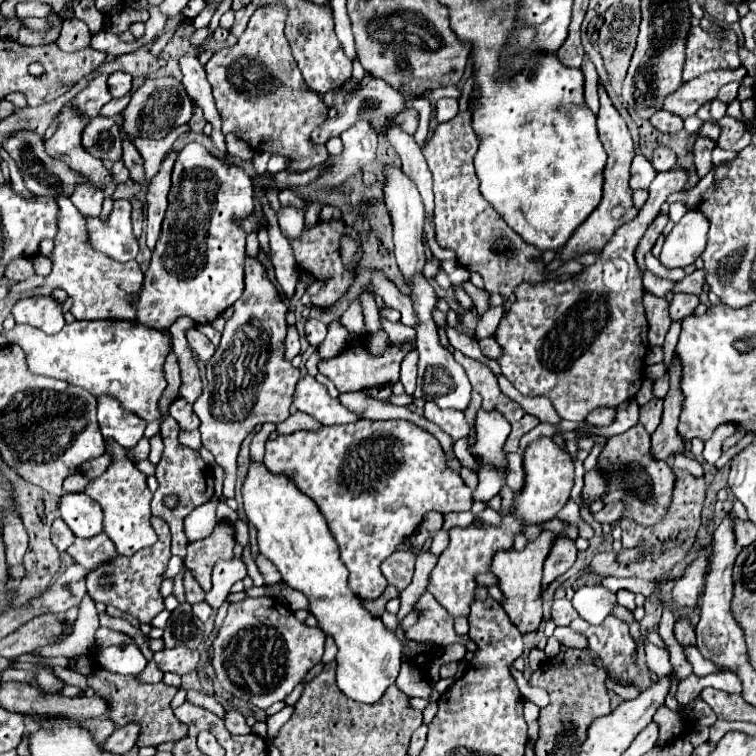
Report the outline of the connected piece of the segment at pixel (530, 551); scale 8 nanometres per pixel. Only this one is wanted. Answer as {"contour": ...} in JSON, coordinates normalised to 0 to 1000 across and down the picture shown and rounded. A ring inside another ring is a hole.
{"contour":[[[720,701],[712,712],[698,714],[696,725],[690,730],[685,728],[661,728],[656,730],[656,735],[651,738],[651,759],[659,765],[659,775],[667,786],[664,791],[664,802],[669,807],[669,812],[675,815],[675,820],[683,825],[683,831],[690,839],[701,839],[709,836],[714,823],[717,823],[717,778],[714,778],[714,767],[717,767],[717,746],[722,741],[722,735],[728,733],[728,725],[735,714],[735,706],[728,701]]]}

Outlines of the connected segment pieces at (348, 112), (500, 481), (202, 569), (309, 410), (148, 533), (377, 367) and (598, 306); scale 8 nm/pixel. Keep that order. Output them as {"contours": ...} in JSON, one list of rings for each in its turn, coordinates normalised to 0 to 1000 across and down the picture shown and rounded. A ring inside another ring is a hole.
{"contours":[[[[484,101],[471,119],[458,119],[458,114],[452,114],[442,122],[434,122],[426,132],[431,135],[434,143],[444,143],[447,151],[437,159],[429,159],[429,164],[423,164],[423,169],[418,169],[418,175],[413,175],[413,190],[431,190],[437,183],[450,180],[458,169],[463,169],[474,159],[495,159],[500,153],[516,153],[516,151],[532,148],[537,143],[532,124],[526,119],[521,119],[516,111],[511,111],[508,106],[495,103],[495,101]]],[[[632,542],[627,550],[627,571],[630,571],[630,582],[624,587],[619,587],[619,595],[624,598],[624,603],[632,606],[635,611],[635,622],[632,622],[632,646],[627,648],[627,664],[646,664],[648,659],[653,659],[667,640],[667,630],[669,630],[669,619],[672,619],[672,608],[669,608],[669,598],[667,598],[667,587],[675,577],[675,558],[661,548],[661,545],[643,545],[643,542]]],[[[288,690],[278,709],[259,714],[249,722],[246,749],[254,757],[257,767],[265,772],[270,783],[278,783],[280,770],[278,759],[288,741],[304,741],[310,738],[310,720],[312,720],[312,704],[304,690]]],[[[405,497],[392,508],[389,537],[397,545],[410,548],[413,553],[426,558],[429,563],[460,561],[460,558],[471,558],[479,553],[476,548],[452,537],[447,529],[439,529],[434,524],[431,513],[426,508],[421,508],[413,497]]],[[[143,585],[143,598],[151,603],[151,611],[143,616],[140,627],[122,635],[114,643],[114,653],[122,656],[135,669],[138,677],[138,704],[151,717],[156,733],[175,735],[190,722],[206,720],[206,704],[198,696],[198,661],[201,651],[193,643],[193,630],[180,619],[177,611],[167,606],[167,595],[156,587]]],[[[481,455],[476,458],[460,458],[452,468],[447,468],[444,474],[437,474],[437,476],[429,476],[421,481],[421,492],[429,495],[431,500],[439,503],[439,508],[444,511],[444,516],[450,521],[455,519],[476,519],[476,516],[487,516],[487,513],[495,513],[495,511],[508,511],[508,508],[519,508],[524,505],[529,497],[529,479],[532,474],[540,468],[542,458],[540,455],[516,455],[505,471],[492,471]]],[[[884,225],[868,230],[860,243],[857,265],[847,275],[844,286],[831,296],[820,299],[817,307],[807,315],[804,325],[796,328],[788,347],[772,354],[767,362],[746,373],[717,373],[717,376],[688,376],[683,381],[683,399],[675,405],[672,415],[664,418],[659,437],[653,442],[656,452],[664,460],[659,474],[664,495],[688,516],[693,524],[722,524],[733,534],[743,556],[772,558],[775,550],[791,537],[810,537],[836,529],[849,511],[849,481],[857,466],[857,426],[849,405],[849,360],[839,344],[841,323],[847,320],[854,302],[870,286],[873,272],[889,254],[899,254],[907,243],[910,230],[902,225]],[[735,405],[733,418],[722,418],[722,407]]]]}

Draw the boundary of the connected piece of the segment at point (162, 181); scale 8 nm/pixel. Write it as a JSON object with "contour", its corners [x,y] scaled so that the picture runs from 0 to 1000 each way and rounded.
{"contour":[[[225,198],[220,204],[217,214],[212,217],[209,230],[196,243],[196,254],[193,254],[193,267],[196,267],[196,278],[193,278],[193,323],[196,323],[198,331],[204,331],[206,317],[212,312],[217,280],[220,280],[220,272],[222,272],[225,230],[228,230],[228,220],[233,214],[233,206],[235,204],[230,198]]]}

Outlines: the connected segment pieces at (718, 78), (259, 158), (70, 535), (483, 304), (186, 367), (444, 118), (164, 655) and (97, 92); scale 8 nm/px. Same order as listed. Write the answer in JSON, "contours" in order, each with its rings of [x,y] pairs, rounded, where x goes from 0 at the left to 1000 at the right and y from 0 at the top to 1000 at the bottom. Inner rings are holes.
{"contours":[[[[979,87],[976,93],[947,93],[947,95],[931,95],[931,101],[923,101],[907,111],[902,111],[884,132],[878,132],[876,146],[892,148],[902,156],[910,156],[923,148],[926,140],[931,140],[939,132],[947,132],[950,119],[971,106],[981,106],[987,101],[987,90]]],[[[337,201],[333,217],[339,229],[345,233],[353,226],[353,216],[360,208],[356,201]]],[[[74,685],[71,688],[71,693],[69,693],[69,717],[71,717],[71,722],[79,728],[79,730],[85,730],[95,717],[98,717],[98,704],[87,696],[87,690],[82,688],[82,685]]],[[[624,373],[614,376],[614,384],[622,389],[624,399],[630,402],[630,407],[632,407],[632,415],[640,415],[640,413],[648,407],[648,402],[646,402],[646,397],[648,397],[648,389],[646,389],[643,384],[632,384],[632,381],[630,381]]],[[[246,418],[235,421],[233,429],[225,431],[228,439],[228,460],[235,471],[235,481],[241,489],[241,511],[238,511],[238,524],[246,526],[251,534],[267,521],[267,505],[265,505],[265,495],[262,495],[262,484],[259,476],[254,474],[254,463],[246,452],[246,437],[254,434],[257,426],[249,423]]],[[[585,130],[577,135],[577,159],[579,161],[595,161],[606,151],[606,132],[601,130]]],[[[217,857],[214,862],[204,865],[204,873],[214,889],[230,889],[230,892],[249,892],[262,884],[265,878],[265,862],[249,860],[249,857]]],[[[130,98],[124,106],[119,106],[119,111],[93,132],[95,143],[101,143],[101,148],[108,148],[108,153],[114,153],[116,159],[127,156],[132,151],[132,143],[148,130],[140,106],[143,101],[138,98]]]]}

